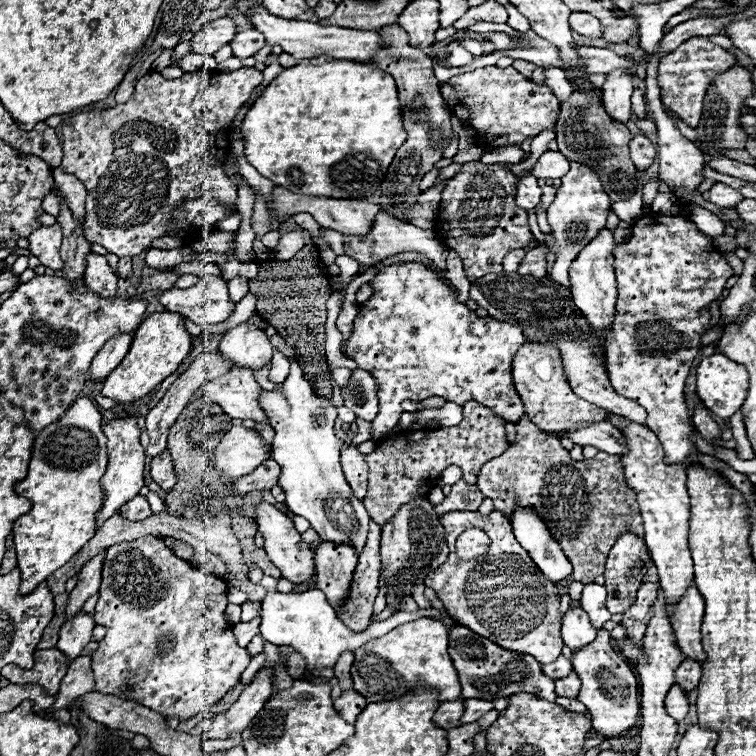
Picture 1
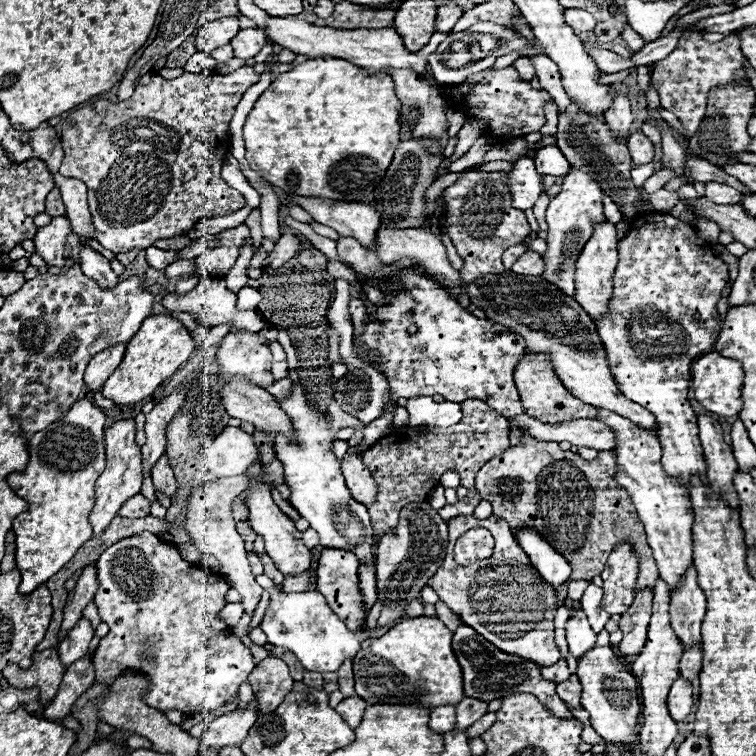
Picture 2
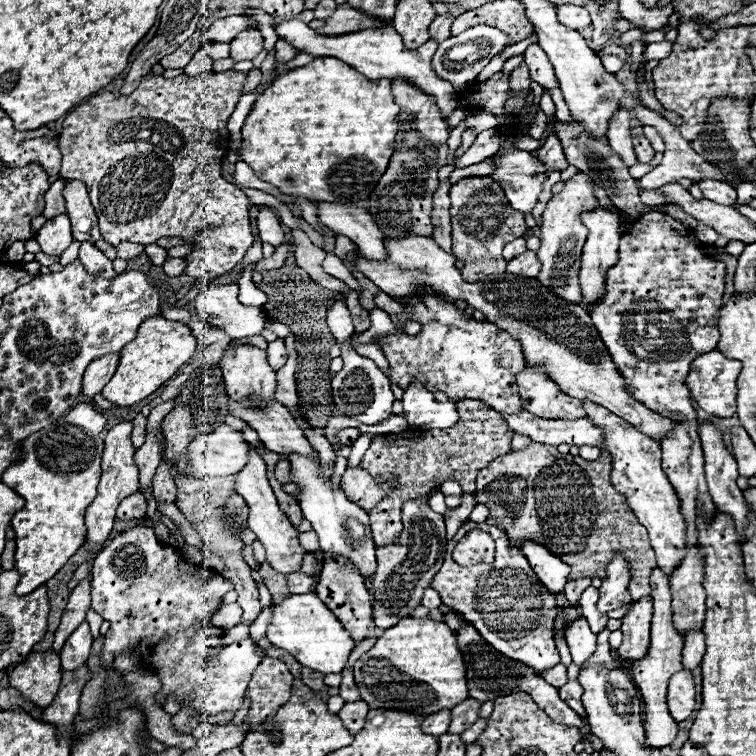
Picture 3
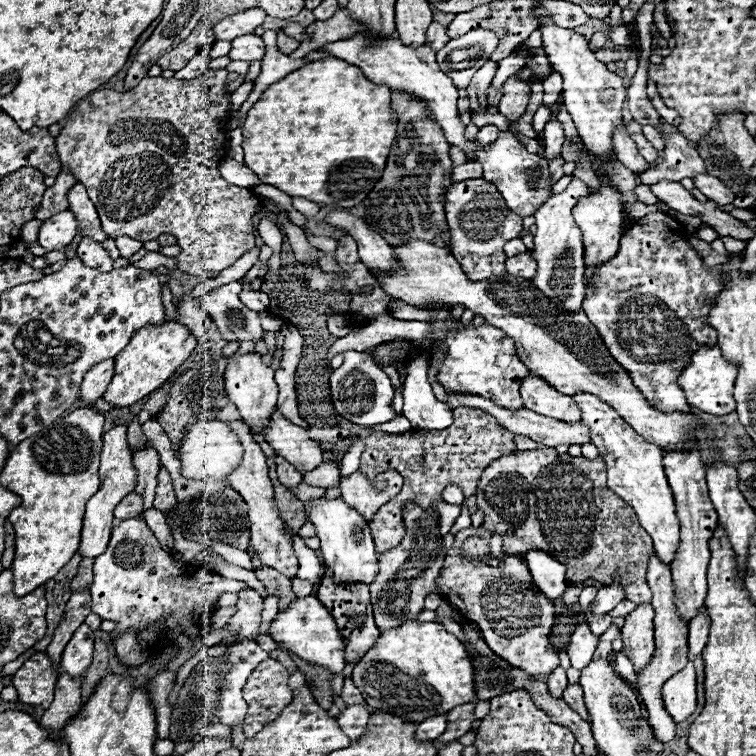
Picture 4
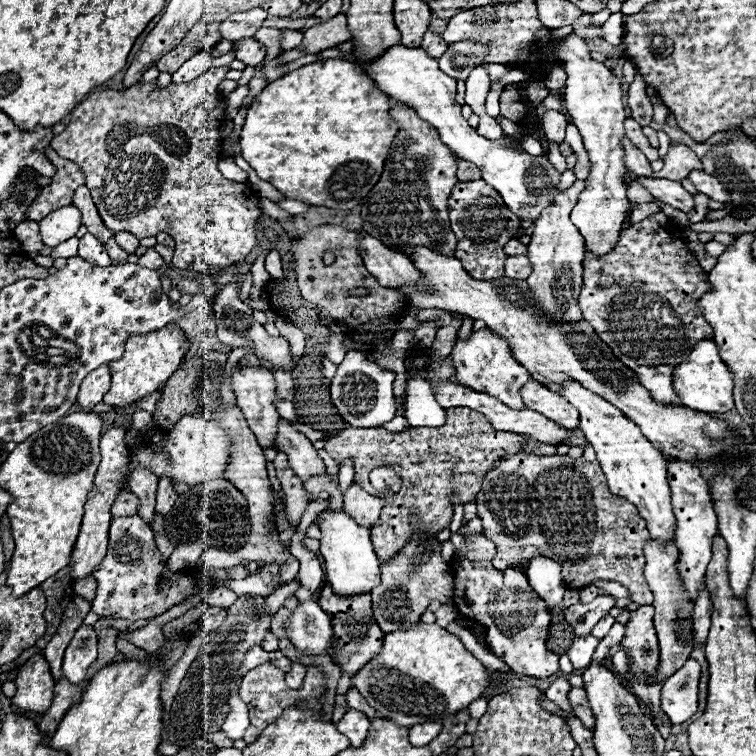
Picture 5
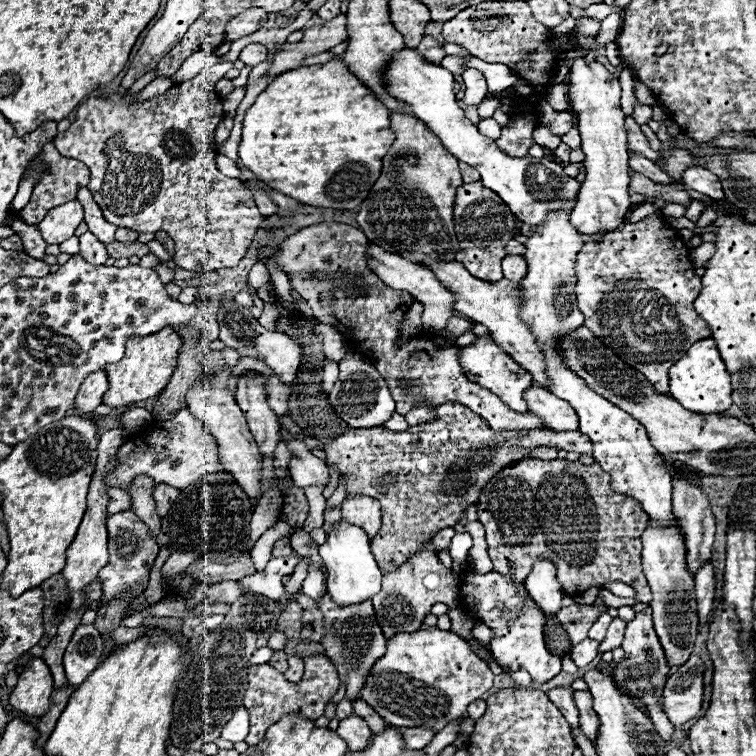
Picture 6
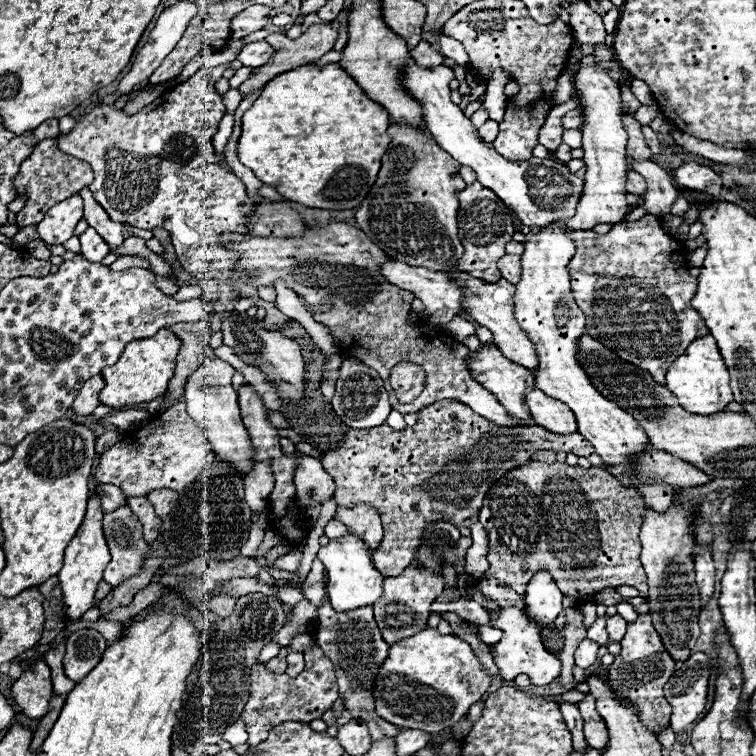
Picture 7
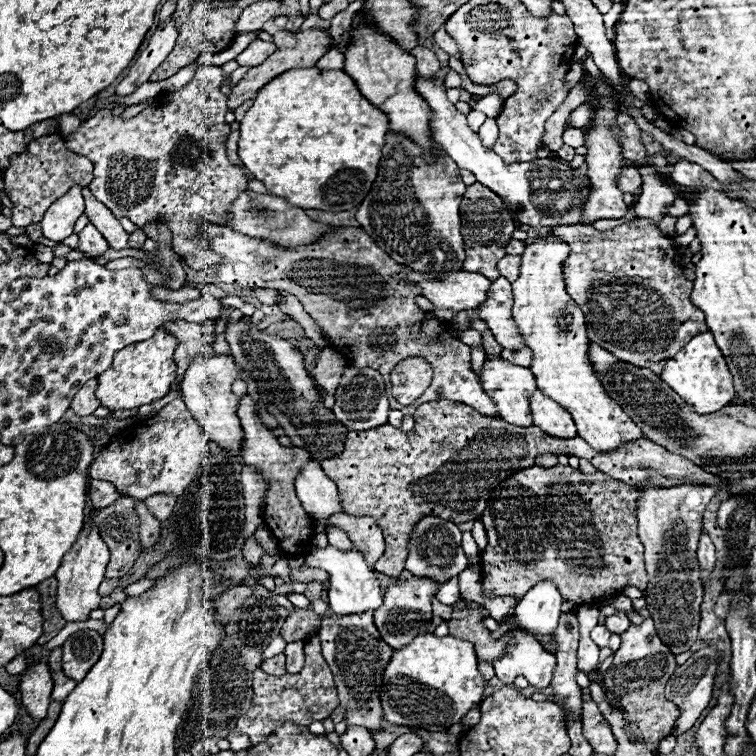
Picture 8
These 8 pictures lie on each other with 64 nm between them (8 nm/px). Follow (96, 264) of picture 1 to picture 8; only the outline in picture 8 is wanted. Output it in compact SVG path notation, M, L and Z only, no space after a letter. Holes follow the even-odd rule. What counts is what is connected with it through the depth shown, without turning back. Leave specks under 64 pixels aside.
M88 224L80 234L80 252L84 252L88 258L100 258L110 246L108 246L108 242L102 238L102 234L98 234L98 230L92 226L92 224Z

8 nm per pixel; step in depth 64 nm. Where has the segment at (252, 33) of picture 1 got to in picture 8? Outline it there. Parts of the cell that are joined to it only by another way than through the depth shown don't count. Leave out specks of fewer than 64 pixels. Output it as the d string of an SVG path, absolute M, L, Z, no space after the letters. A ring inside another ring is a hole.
M254 40L254 42L236 58L236 62L238 62L240 66L248 66L248 68L260 66L270 54L274 54L274 50L276 50L276 46L274 46L272 42Z

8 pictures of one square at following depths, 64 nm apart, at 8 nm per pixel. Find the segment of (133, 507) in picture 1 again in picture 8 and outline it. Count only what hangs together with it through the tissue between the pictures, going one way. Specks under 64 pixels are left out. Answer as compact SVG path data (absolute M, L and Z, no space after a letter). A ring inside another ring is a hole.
M92 480L88 486L88 496L94 508L106 508L106 506L112 506L122 494L110 482Z

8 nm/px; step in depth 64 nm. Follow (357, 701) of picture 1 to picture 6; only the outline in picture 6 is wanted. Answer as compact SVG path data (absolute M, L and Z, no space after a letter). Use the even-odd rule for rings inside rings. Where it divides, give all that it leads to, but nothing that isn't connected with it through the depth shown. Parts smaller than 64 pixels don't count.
M350 714L348 718L340 720L340 726L336 730L346 742L350 750L364 750L368 746L368 738L370 738L370 728L366 724L364 718L360 718L358 714Z

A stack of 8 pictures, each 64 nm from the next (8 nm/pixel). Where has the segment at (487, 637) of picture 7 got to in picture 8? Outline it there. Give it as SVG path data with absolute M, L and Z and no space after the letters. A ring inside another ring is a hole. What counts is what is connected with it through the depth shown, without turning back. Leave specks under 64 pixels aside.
M542 580L536 586L532 586L526 596L518 602L516 614L511 620L501 624L500 628L491 632L494 639L499 639L512 626L520 626L532 634L552 634L558 626L560 618L560 606L562 606L562 596L558 588Z

